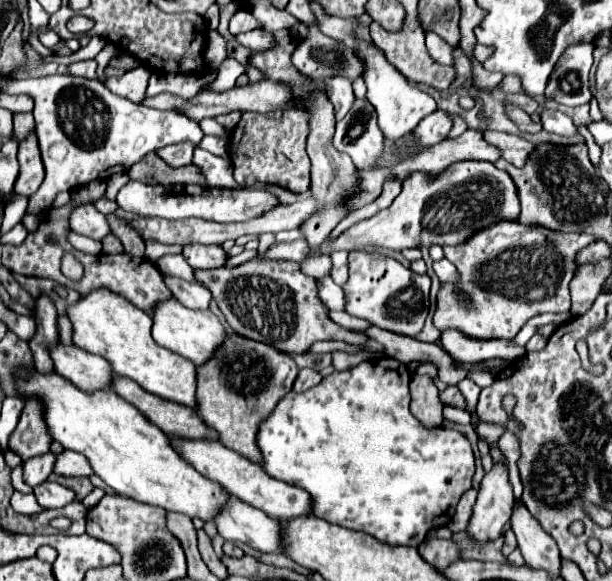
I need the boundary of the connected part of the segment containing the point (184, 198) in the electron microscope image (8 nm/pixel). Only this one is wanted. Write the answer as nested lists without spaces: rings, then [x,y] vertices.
[[[129,181],[117,193],[121,209],[141,217],[165,217],[165,219],[187,219],[199,217],[219,223],[249,221],[265,215],[279,205],[277,197],[265,189],[211,189],[205,185],[153,185],[141,181]]]

